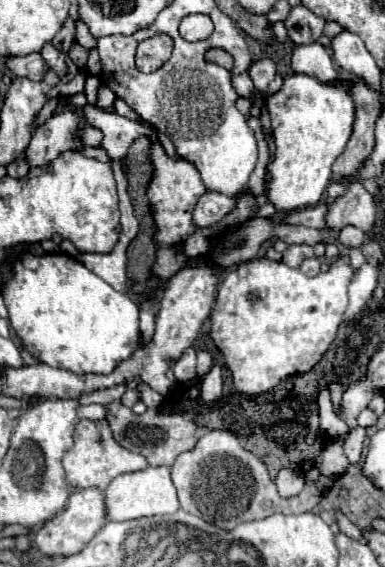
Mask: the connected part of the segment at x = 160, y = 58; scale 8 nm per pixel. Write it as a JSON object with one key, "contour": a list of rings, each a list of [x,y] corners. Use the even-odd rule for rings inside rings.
{"contour":[[[156,34],[146,38],[136,52],[136,66],[142,72],[154,72],[158,70],[172,54],[174,42],[168,34]]]}

